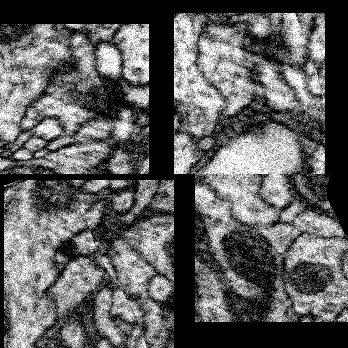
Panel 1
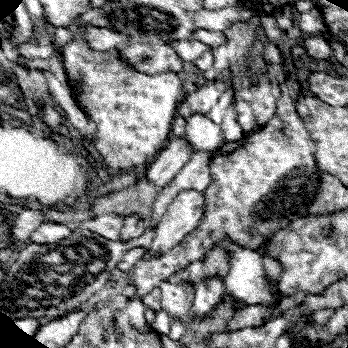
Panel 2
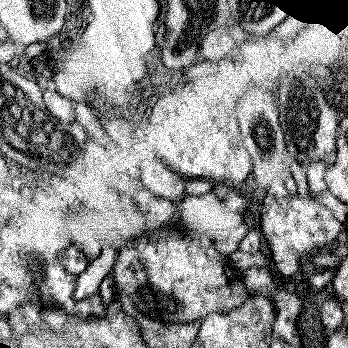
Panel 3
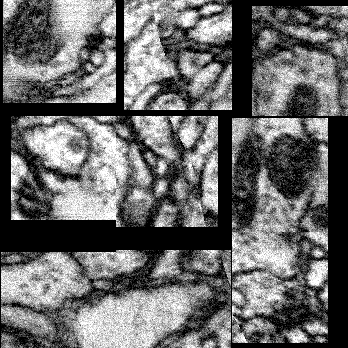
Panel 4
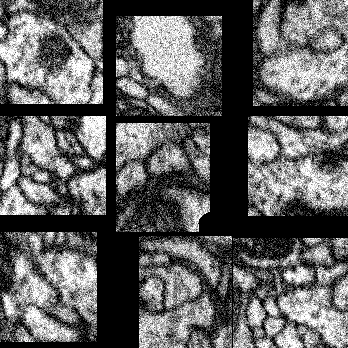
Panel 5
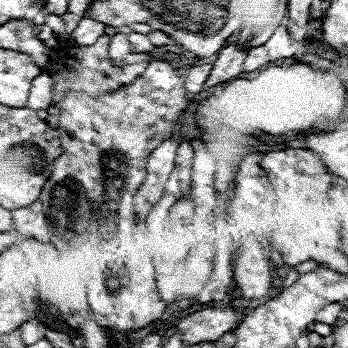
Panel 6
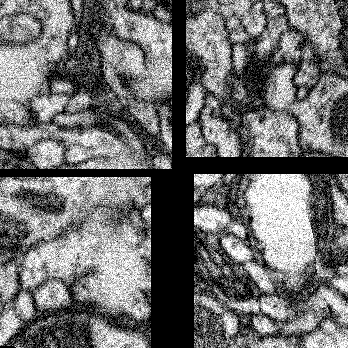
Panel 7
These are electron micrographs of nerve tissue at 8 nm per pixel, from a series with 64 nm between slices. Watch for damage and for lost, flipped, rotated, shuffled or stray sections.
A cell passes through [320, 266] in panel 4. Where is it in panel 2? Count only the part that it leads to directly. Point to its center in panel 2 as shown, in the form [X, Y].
[244, 276]

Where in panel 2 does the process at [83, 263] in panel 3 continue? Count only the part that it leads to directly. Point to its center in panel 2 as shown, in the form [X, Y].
[209, 294]

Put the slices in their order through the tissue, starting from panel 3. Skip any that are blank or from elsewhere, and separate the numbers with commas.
3, 2, 5, 7, 1, 6, 4

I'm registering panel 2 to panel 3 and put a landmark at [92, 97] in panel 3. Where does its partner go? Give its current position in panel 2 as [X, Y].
[53, 198]

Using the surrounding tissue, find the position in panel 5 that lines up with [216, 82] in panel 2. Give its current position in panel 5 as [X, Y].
[156, 240]

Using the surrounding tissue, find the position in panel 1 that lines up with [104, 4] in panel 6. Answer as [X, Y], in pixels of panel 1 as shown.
[84, 162]

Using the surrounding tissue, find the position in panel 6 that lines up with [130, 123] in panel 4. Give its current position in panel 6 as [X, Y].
[270, 270]

